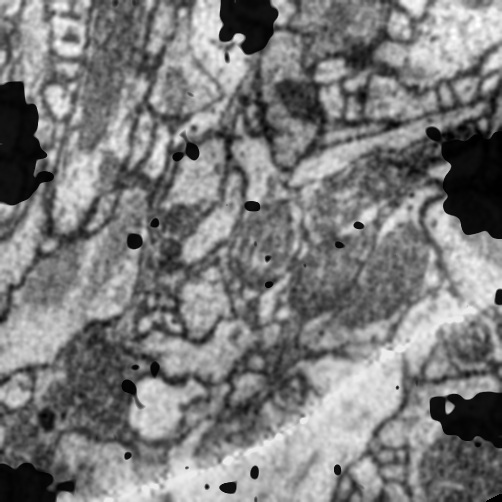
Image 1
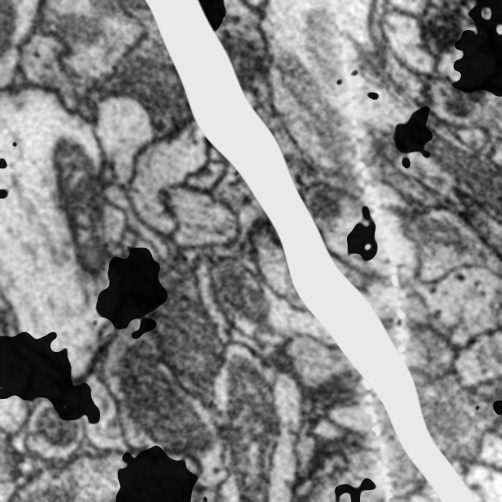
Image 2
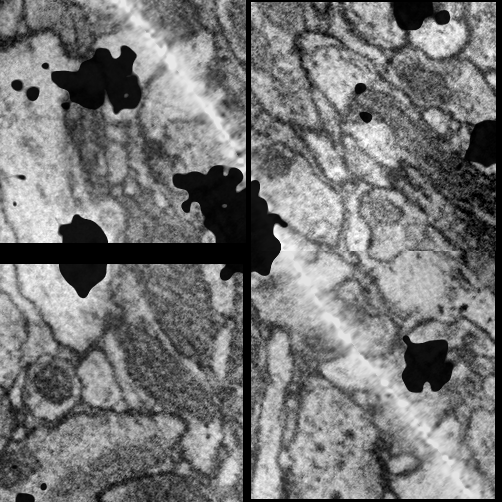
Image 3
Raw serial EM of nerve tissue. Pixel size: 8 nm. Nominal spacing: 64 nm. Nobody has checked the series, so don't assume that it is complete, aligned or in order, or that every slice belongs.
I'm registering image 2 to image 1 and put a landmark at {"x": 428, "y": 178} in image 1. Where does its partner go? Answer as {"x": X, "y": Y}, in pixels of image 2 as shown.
{"x": 227, "y": 470}

